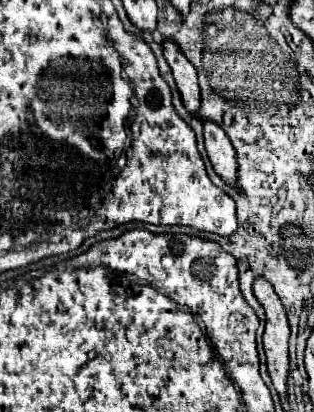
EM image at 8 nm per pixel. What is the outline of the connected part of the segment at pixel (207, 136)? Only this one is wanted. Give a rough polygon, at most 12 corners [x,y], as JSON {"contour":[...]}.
{"contour":[[204,120],[214,170],[236,184],[236,150],[226,132]]}

